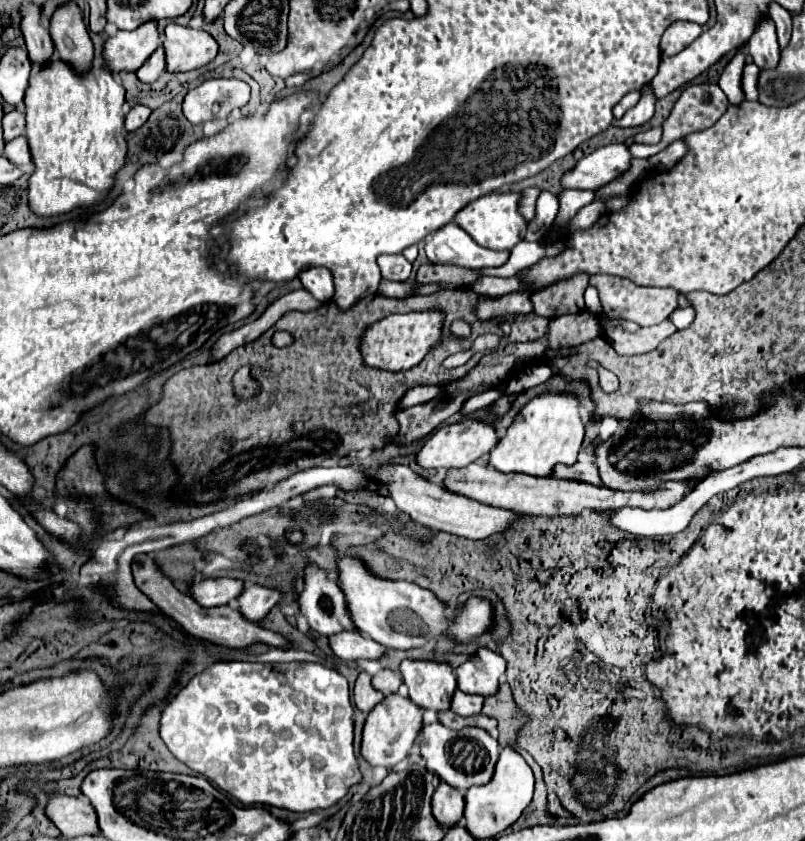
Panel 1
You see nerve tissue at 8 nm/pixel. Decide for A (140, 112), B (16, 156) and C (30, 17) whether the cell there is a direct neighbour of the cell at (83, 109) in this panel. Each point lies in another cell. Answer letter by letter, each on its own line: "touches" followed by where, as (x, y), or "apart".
A: touches (123, 123)
B: touches (30, 153)
C: touches (43, 62)

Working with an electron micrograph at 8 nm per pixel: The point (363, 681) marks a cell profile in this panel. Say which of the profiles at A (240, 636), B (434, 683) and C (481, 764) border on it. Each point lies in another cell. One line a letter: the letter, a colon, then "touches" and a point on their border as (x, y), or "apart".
A: apart
B: apart
C: apart

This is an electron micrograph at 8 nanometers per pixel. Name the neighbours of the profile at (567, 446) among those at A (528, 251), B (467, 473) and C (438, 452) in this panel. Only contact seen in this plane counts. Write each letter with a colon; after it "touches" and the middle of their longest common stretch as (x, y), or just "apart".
A: apart
B: touches (518, 472)
C: touches (496, 444)

